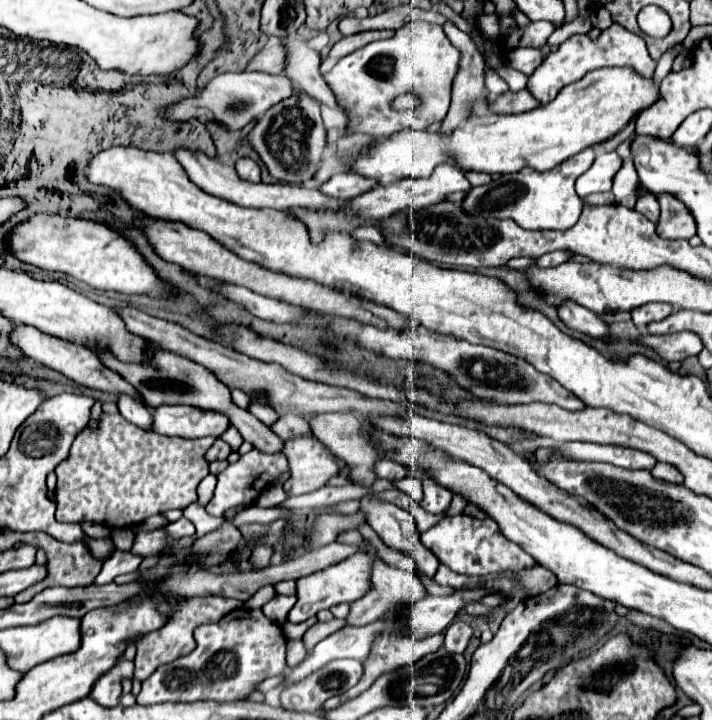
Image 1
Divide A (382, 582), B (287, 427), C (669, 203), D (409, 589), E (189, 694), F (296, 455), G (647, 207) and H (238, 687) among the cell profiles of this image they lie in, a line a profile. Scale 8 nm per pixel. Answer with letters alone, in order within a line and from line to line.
A D
B
C
E H
F
G

